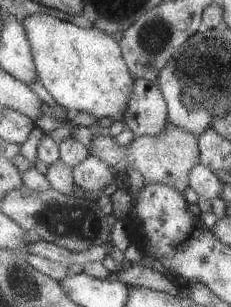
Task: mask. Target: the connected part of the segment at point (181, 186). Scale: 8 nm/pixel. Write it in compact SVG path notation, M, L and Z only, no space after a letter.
M169 122L167 128L159 136L134 136L133 140L124 146L117 144L117 140L111 136L105 137L95 132L91 155L107 162L120 173L127 173L127 170L139 170L151 184L157 182L167 184L167 186L175 187L175 190L179 190L181 194L187 190L187 186L190 186L191 170L202 163L198 137L185 128L175 126L173 122Z

